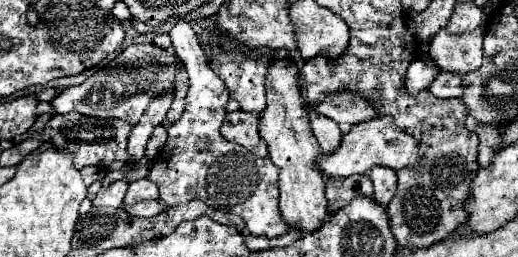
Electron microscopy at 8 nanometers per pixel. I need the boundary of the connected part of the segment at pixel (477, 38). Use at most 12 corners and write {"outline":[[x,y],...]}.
{"outline":[[484,28],[470,34],[440,30],[430,46],[444,72],[482,66]]}

